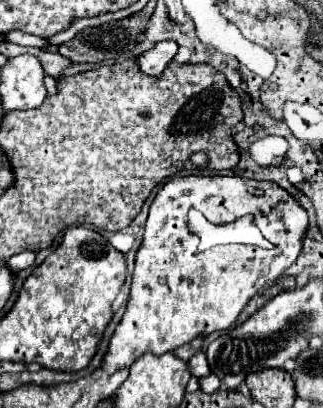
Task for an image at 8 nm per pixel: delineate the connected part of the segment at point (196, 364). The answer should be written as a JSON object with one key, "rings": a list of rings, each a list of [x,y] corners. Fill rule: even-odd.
{"rings":[[[196,352],[190,360],[188,360],[188,370],[192,376],[196,378],[204,378],[210,374],[210,368],[208,368],[208,362],[206,362],[206,356],[204,352]]]}

